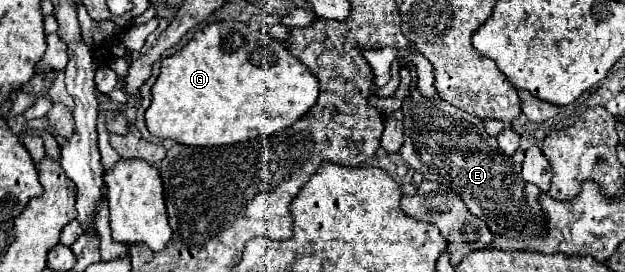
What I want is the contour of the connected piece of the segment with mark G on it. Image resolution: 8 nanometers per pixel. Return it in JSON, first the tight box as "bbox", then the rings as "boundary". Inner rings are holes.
{"bbox":[145,22,319,146],"boundary":[[[215,22],[215,24],[209,24],[201,30],[197,30],[193,34],[193,38],[181,50],[177,50],[175,54],[161,60],[159,78],[151,88],[151,106],[145,110],[145,124],[147,124],[147,130],[153,136],[173,138],[173,140],[177,140],[181,144],[187,144],[187,146],[223,146],[223,144],[235,144],[235,142],[241,142],[241,140],[251,140],[255,136],[269,136],[269,134],[275,134],[275,132],[291,126],[293,122],[297,122],[301,116],[305,116],[309,112],[309,108],[317,102],[317,96],[319,96],[317,78],[279,40],[271,38],[267,32],[251,30],[243,22],[239,22],[239,24],[235,24],[235,22]]]}

